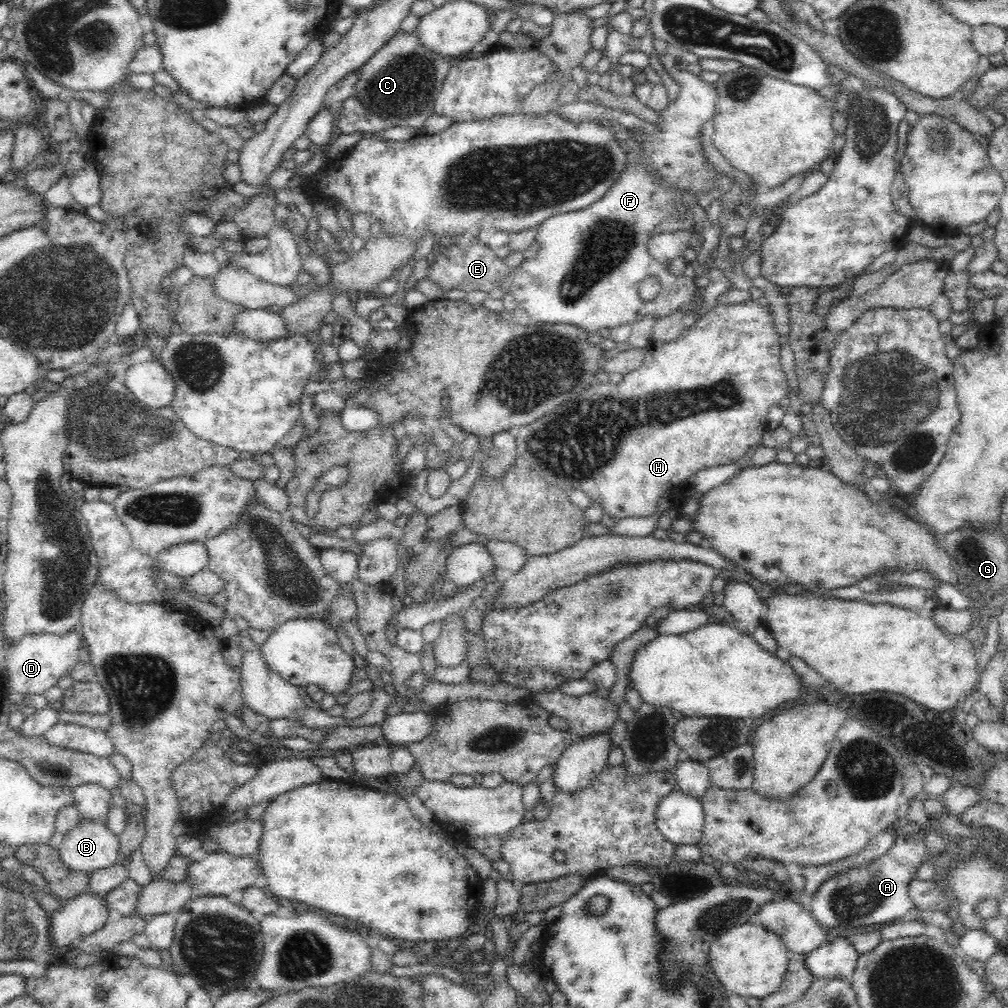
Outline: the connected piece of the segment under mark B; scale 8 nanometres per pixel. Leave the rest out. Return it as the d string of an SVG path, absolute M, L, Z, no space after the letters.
M82 818L77 827L63 836L57 851L60 861L68 869L91 873L118 862L119 837L104 823Z

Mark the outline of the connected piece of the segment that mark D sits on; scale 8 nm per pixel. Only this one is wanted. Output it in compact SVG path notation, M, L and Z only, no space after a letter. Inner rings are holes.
M78 628L67 632L66 635L48 633L26 635L15 645L5 644L3 654L8 662L12 693L22 696L42 695L46 690L55 686L62 676L69 673L70 668L81 662L78 653L82 648L86 649L86 646L83 644Z

